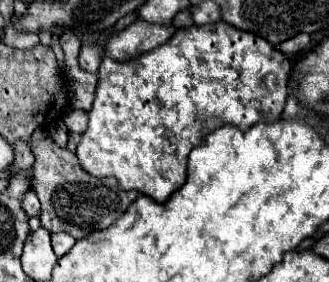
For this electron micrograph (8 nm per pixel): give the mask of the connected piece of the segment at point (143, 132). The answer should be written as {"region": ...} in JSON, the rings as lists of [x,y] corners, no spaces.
{"region":[[[225,21],[179,29],[171,41],[143,53],[141,59],[117,63],[105,57],[99,69],[95,101],[89,111],[89,127],[77,147],[79,163],[95,177],[115,177],[121,189],[135,189],[163,203],[185,183],[189,151],[201,145],[211,131],[223,125],[235,125],[247,131],[251,125],[281,119],[289,75],[291,61],[281,51],[275,51],[261,37],[239,31]]]}

